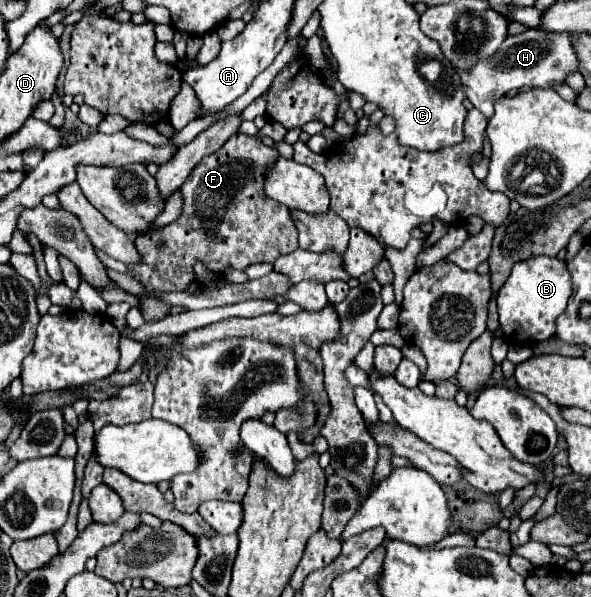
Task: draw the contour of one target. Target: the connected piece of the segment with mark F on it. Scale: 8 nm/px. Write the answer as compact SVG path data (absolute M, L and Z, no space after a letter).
M234 133L222 149L204 157L192 169L186 183L180 187L184 197L184 209L180 219L158 231L138 235L138 239L134 241L138 251L142 253L142 265L134 265L130 269L140 277L140 281L150 293L184 291L192 281L196 281L194 269L192 269L196 261L206 263L208 269L216 273L222 273L226 267L246 269L248 265L254 265L254 263L274 263L278 257L298 249L298 229L290 209L280 203L274 203L274 199L270 199L264 193L264 179L270 167L274 167L274 163L278 161L278 157L280 153L276 147L266 147L256 137Z

